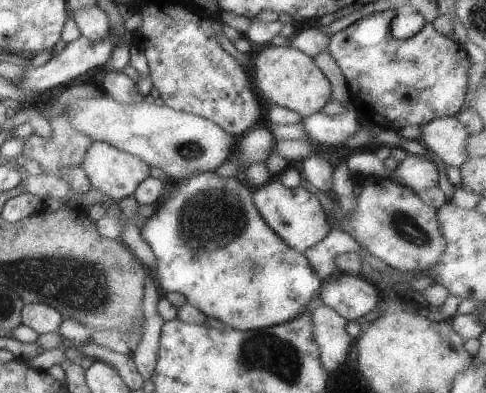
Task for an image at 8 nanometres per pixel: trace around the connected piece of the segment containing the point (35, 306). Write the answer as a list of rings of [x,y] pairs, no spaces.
[[[25,303],[20,313],[20,323],[29,326],[38,335],[57,332],[63,319],[57,310],[43,303]]]

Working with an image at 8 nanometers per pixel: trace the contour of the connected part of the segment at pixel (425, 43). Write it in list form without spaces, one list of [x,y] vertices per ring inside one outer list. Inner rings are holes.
[[[394,10],[367,14],[329,37],[328,53],[343,75],[356,112],[368,119],[367,124],[395,132],[404,126],[421,126],[437,117],[457,115],[467,94],[469,61],[465,49],[448,36],[439,34],[429,22],[423,24],[415,36],[396,39],[389,30],[395,15]]]

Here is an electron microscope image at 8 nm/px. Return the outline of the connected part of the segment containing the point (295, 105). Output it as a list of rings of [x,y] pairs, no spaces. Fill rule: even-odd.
[[[272,44],[258,47],[252,56],[250,70],[250,81],[260,99],[288,108],[301,117],[316,113],[329,101],[329,81],[314,60],[296,48]]]

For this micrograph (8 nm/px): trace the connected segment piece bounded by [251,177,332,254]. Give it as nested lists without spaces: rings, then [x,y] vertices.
[[[273,177],[269,182],[265,182],[259,188],[252,190],[251,198],[253,198],[255,208],[267,223],[267,226],[283,242],[286,242],[289,248],[297,250],[299,254],[303,254],[307,248],[311,248],[311,246],[321,242],[332,229],[327,223],[327,217],[315,194],[310,193],[300,185],[288,188],[283,186],[277,177]]]

